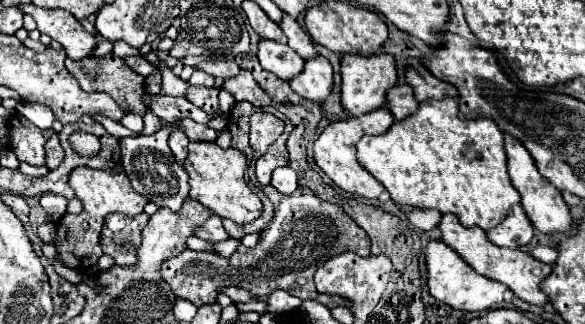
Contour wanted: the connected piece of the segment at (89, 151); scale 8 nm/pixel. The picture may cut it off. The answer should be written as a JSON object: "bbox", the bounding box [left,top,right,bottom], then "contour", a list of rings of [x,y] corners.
{"bbox":[69,130,99,158],"contour":[[[77,130],[77,132],[73,132],[69,136],[69,142],[71,142],[71,148],[77,154],[81,154],[81,156],[91,158],[91,156],[99,154],[99,140],[93,134],[87,134],[83,130]]]}

